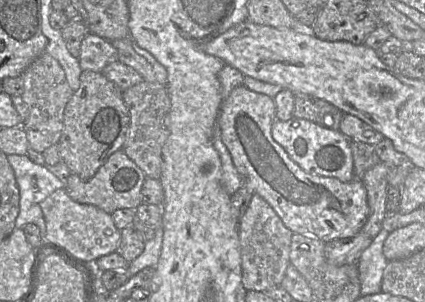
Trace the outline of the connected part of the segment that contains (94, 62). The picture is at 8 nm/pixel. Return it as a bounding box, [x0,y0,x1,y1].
[79,32,118,73]

